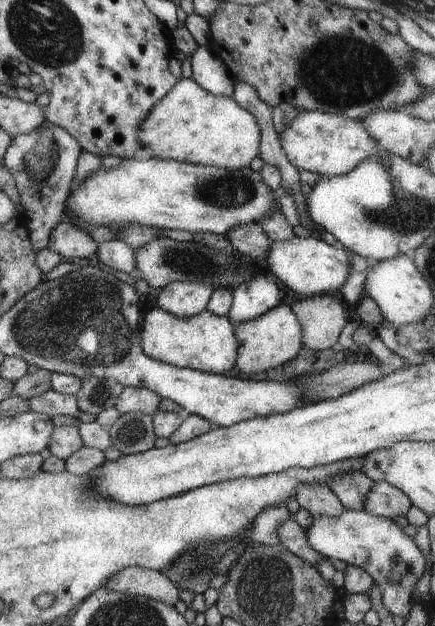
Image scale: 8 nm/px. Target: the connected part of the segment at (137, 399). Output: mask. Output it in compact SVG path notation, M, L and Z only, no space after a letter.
M125 387L115 408L120 415L129 412L141 412L151 416L157 410L164 412L179 410L179 407L171 400L161 398L159 394L140 387Z

